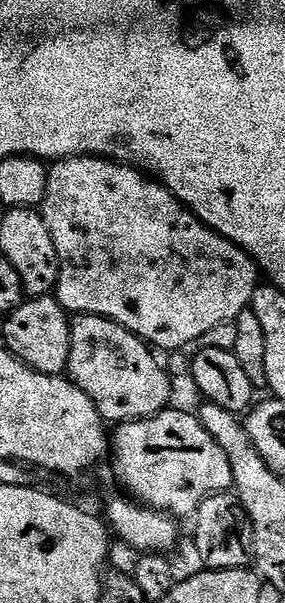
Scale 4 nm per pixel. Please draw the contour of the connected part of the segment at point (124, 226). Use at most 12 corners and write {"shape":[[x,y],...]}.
{"shape":[[50,165],[68,314],[152,349],[251,307],[261,273],[150,175]]}

